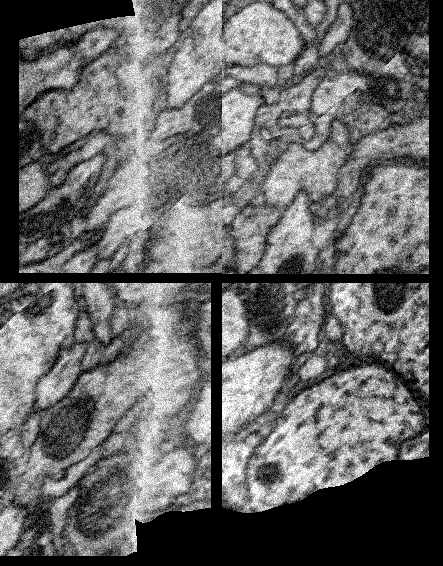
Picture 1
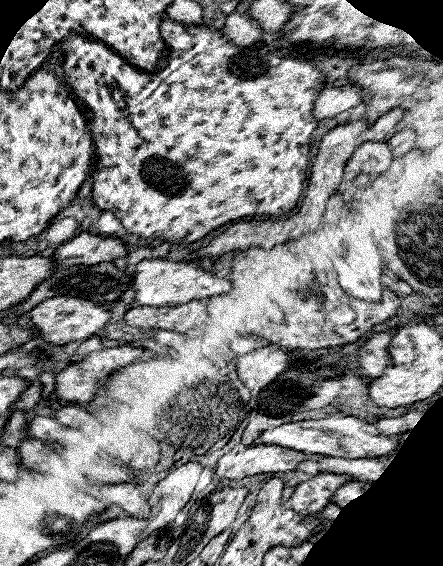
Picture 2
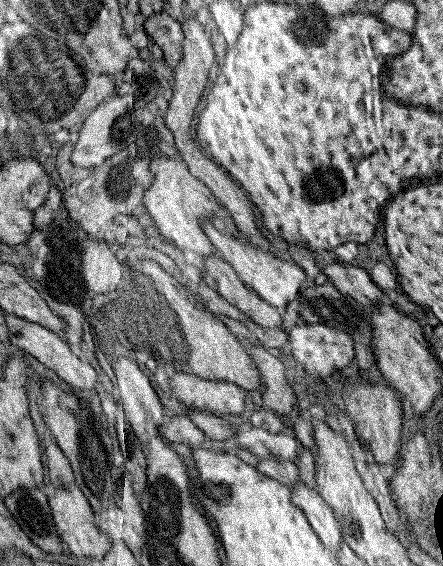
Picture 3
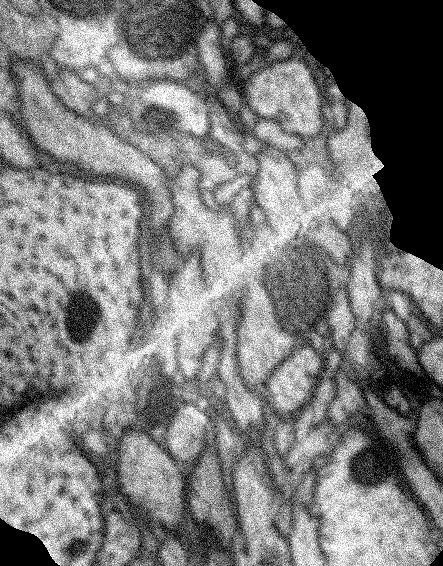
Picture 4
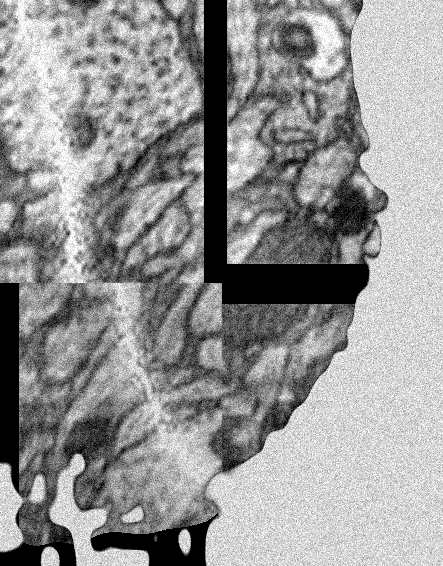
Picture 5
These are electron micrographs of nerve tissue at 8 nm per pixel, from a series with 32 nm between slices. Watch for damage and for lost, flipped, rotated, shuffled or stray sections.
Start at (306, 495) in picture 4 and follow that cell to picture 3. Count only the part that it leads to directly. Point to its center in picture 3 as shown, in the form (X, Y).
(288, 475)

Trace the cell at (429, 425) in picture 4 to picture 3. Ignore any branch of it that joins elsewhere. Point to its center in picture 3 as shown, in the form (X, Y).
(128, 519)

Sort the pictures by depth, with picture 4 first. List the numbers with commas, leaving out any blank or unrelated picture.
4, 1, 5, 2, 3

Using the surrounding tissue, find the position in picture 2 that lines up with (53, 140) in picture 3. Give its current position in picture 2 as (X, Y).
(410, 295)

